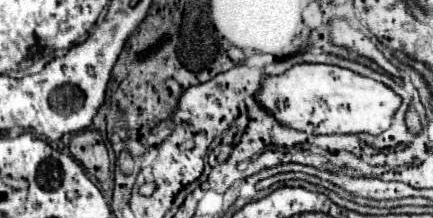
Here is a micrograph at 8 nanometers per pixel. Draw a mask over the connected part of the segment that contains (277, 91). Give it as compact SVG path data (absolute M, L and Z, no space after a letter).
M300 62L294 64L290 70L278 76L268 76L260 84L260 90L254 94L256 102L268 110L282 126L292 126L294 130L306 134L380 134L388 130L394 122L394 114L402 104L402 98L386 84L376 82L368 76L356 74L348 68L332 66L332 64L310 64Z

